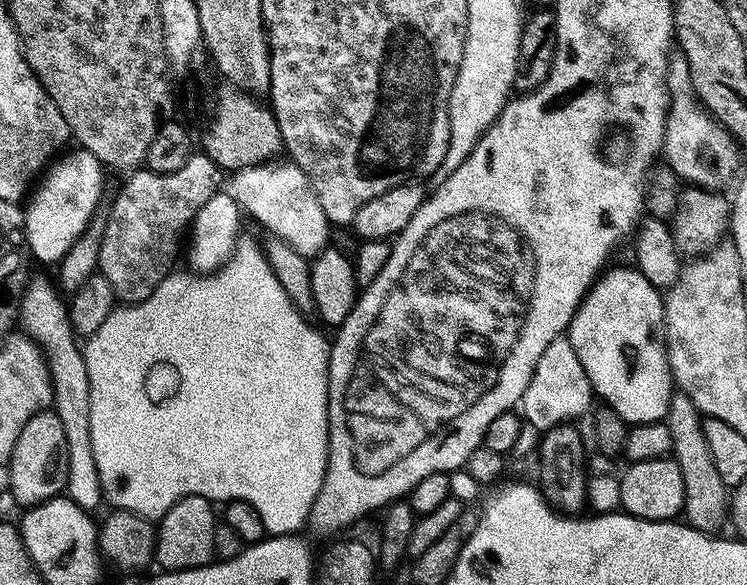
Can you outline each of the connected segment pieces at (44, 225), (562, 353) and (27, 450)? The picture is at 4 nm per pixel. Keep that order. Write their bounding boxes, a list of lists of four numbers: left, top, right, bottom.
[[24,151,106,265],[523,335,594,430],[8,410,67,509]]

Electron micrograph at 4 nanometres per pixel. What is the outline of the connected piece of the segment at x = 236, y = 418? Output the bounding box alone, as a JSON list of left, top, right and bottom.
[82,238,330,536]

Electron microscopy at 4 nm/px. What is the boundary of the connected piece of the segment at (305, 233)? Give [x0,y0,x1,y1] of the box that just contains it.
[226,162,330,258]

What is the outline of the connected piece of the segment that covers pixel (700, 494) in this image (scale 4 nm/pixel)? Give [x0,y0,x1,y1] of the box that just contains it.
[666,394,730,534]

